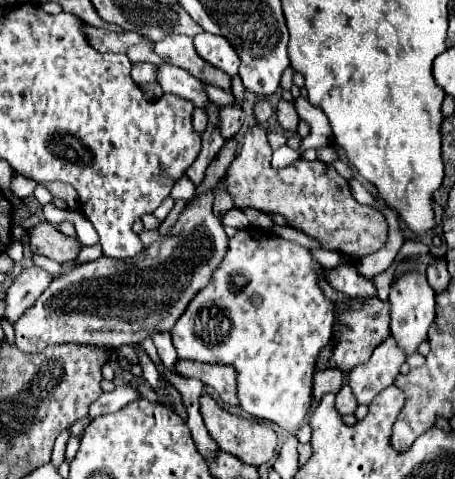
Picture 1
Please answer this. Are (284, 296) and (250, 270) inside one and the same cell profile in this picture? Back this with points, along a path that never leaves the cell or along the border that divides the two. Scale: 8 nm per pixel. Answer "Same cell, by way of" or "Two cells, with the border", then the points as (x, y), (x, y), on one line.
Same cell, by way of (271, 294)

